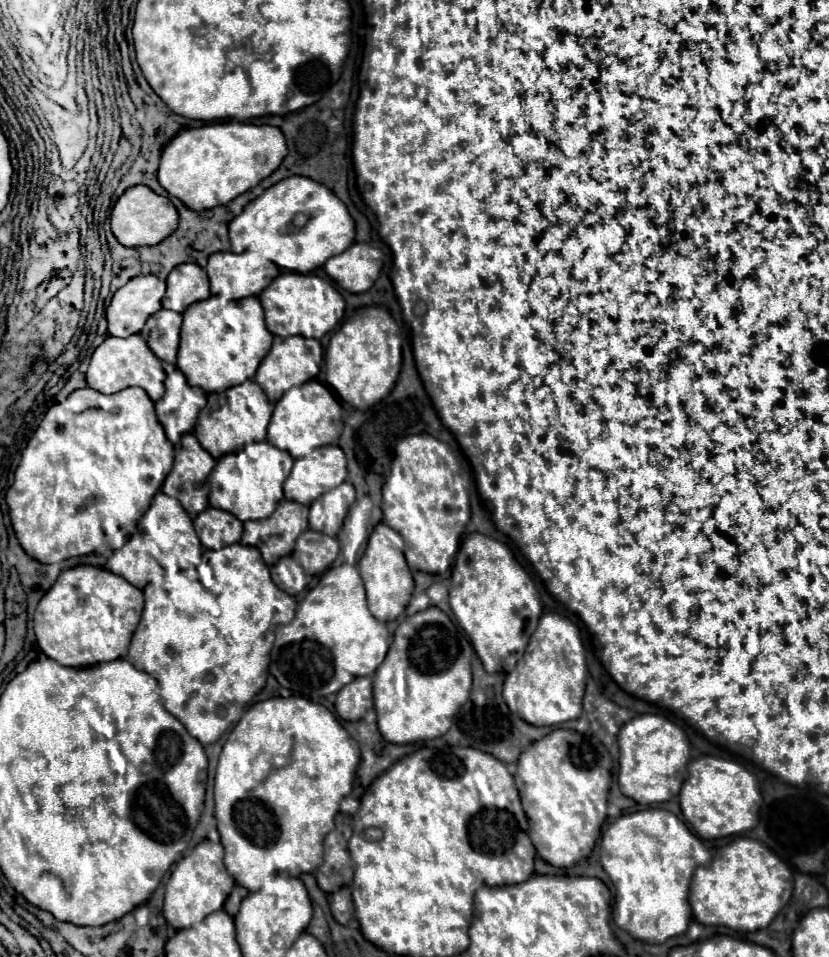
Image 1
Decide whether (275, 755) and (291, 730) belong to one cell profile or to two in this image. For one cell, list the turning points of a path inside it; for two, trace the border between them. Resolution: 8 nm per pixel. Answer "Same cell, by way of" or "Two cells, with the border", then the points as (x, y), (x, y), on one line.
Same cell, by way of (280, 742)

